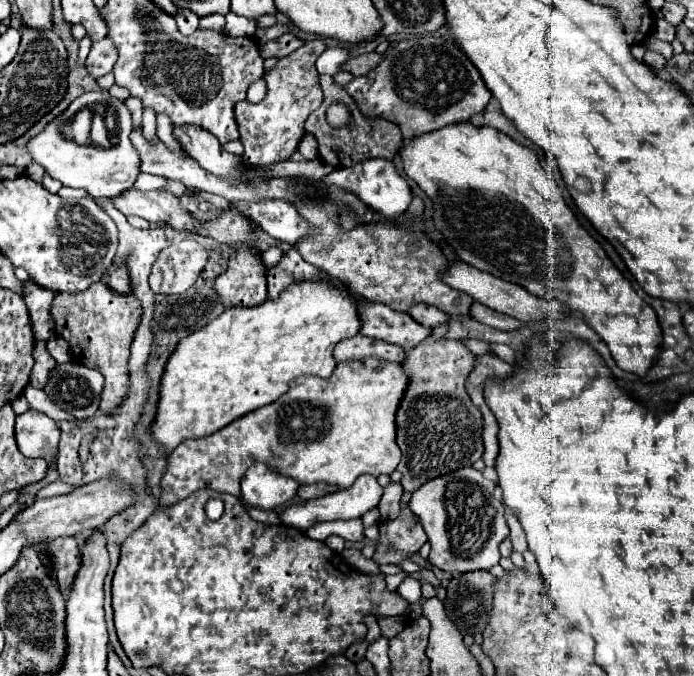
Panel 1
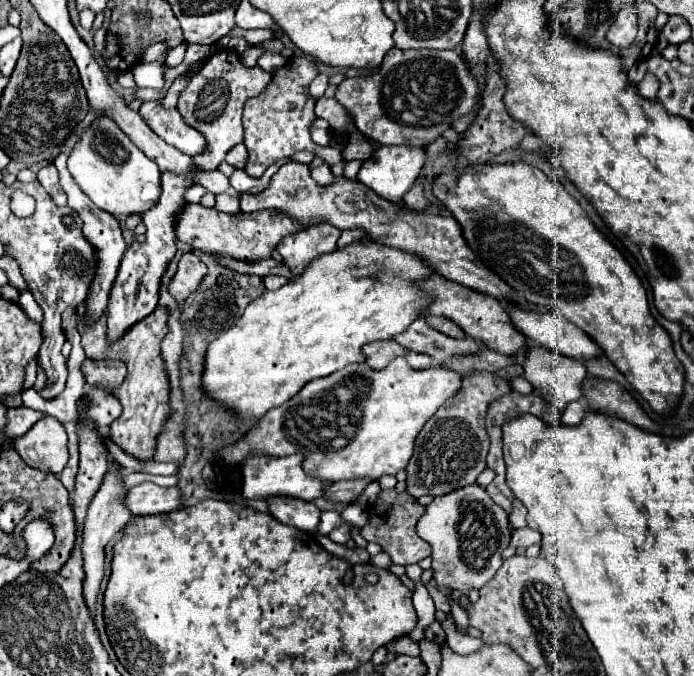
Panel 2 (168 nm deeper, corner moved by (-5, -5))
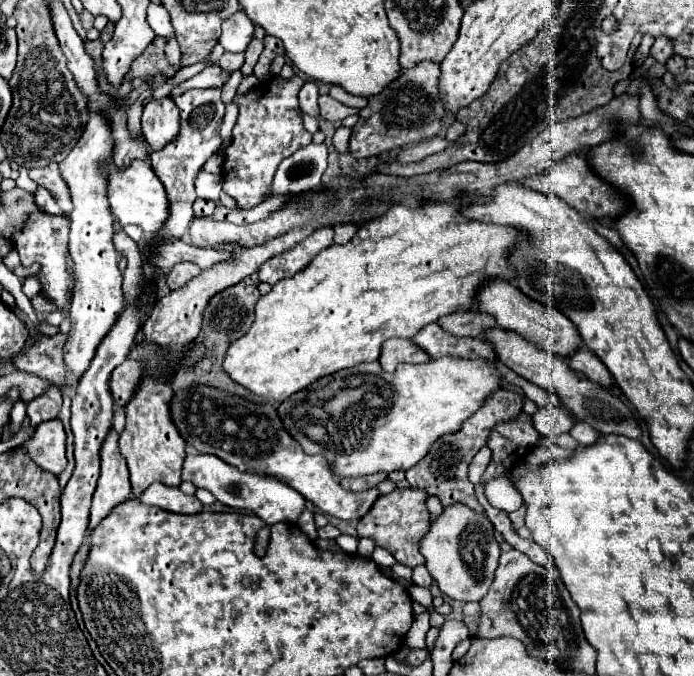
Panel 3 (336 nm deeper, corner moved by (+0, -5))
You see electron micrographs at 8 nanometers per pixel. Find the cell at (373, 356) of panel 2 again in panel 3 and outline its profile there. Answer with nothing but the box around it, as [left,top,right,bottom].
[379,339,431,373]

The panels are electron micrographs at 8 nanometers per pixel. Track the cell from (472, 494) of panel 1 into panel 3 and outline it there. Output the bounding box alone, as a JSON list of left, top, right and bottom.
[421,503,499,601]

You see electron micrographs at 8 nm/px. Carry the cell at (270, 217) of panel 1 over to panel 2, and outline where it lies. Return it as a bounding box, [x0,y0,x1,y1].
[276,225,340,275]

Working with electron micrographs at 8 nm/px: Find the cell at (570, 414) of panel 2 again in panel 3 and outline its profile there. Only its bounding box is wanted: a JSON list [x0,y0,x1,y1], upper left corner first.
[569,421,601,447]

